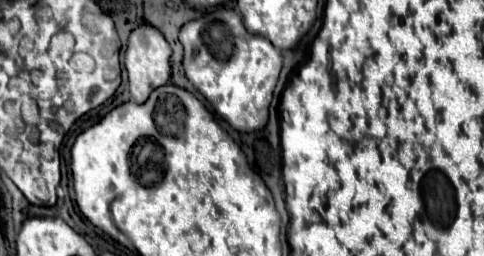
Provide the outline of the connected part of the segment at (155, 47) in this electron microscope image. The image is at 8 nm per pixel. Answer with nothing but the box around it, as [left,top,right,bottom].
[126,25,170,103]

